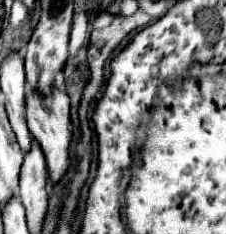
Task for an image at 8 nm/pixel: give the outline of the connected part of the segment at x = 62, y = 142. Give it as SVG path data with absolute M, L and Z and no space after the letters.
M56 87L48 95L38 95L38 93L28 93L26 97L26 115L28 115L28 129L32 133L32 139L40 143L40 149L46 159L48 167L48 177L52 185L60 183L62 177L70 169L70 99L64 91L58 91Z

